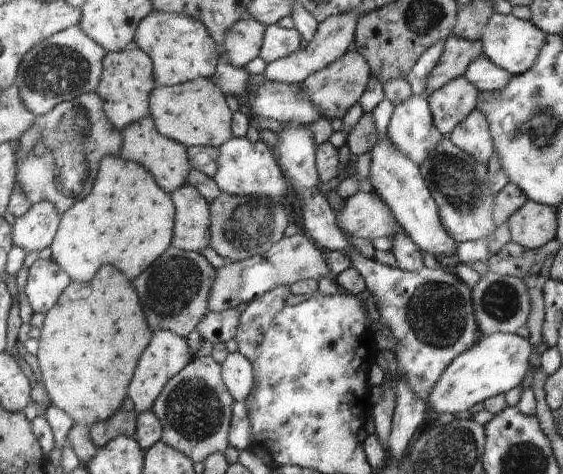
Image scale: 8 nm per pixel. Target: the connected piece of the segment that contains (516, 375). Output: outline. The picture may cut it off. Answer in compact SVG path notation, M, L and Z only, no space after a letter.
M496 333L483 337L472 349L461 353L444 371L433 393L427 398L427 406L437 413L457 416L460 412L469 411L471 406L483 403L483 400L499 394L505 395L525 378L525 372L529 368L529 356L529 338L521 338L516 333Z

